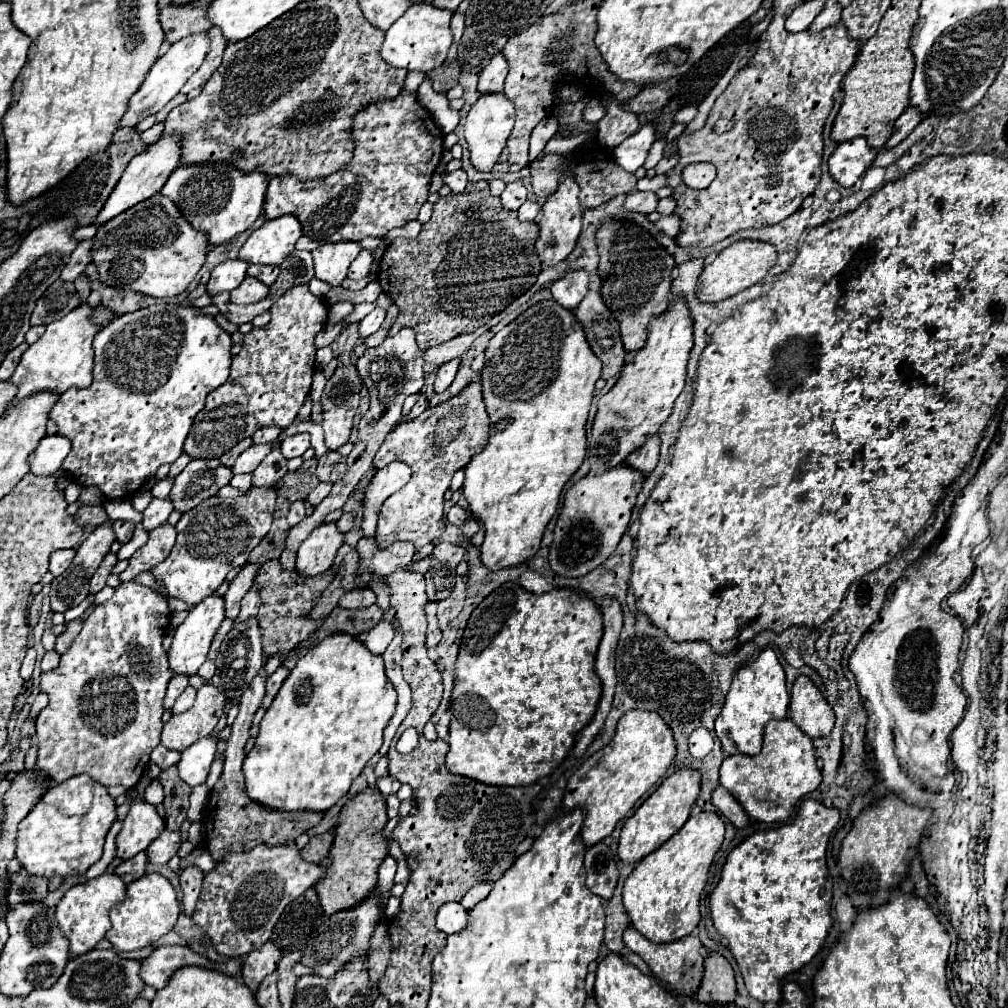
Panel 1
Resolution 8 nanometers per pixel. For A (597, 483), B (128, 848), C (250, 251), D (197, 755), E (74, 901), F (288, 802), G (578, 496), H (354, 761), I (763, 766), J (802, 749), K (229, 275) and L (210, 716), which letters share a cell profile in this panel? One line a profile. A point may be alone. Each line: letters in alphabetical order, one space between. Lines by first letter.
A G
B
C
D
E
F H
I J
K
L

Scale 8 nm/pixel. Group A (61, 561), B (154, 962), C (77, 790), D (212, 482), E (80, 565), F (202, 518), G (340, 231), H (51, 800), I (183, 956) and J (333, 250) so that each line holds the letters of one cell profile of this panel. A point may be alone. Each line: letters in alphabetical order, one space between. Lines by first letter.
A
B I
C H
D
E
F
G
J

